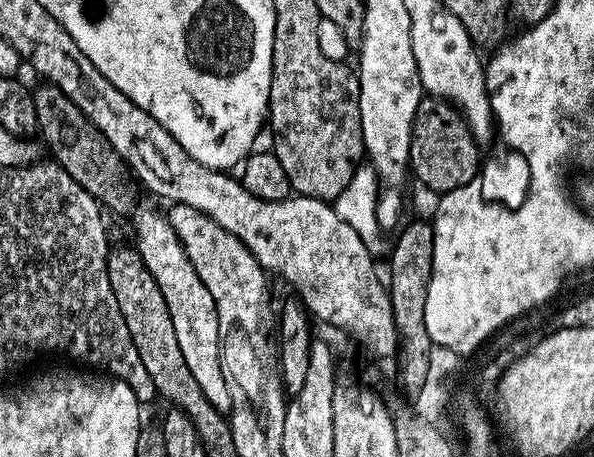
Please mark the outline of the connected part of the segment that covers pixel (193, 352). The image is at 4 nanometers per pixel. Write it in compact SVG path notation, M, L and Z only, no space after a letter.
M139 208L131 217L136 227L134 247L140 252L142 262L146 262L150 274L154 274L162 298L166 298L170 322L174 322L174 335L178 337L178 347L182 350L182 358L186 358L186 366L190 366L190 374L194 374L202 394L210 398L210 406L228 414L234 405L234 388L220 359L218 310L214 298L198 278L194 266L190 266L190 258L178 234L174 234L174 226L170 226L167 215L156 208Z

